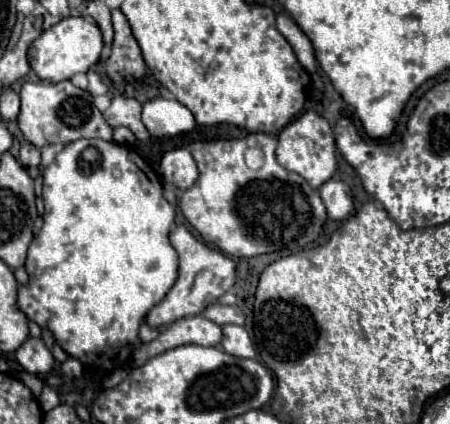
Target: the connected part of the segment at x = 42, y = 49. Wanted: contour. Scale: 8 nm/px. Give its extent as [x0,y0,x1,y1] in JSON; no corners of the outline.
[30,17,104,83]

